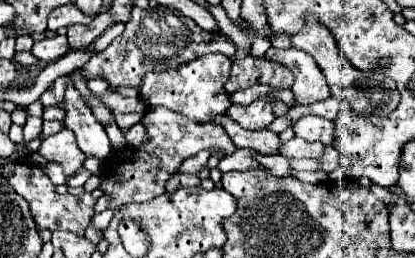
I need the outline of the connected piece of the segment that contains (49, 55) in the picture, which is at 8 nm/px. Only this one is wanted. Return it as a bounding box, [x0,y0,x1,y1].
[30,33,68,61]

